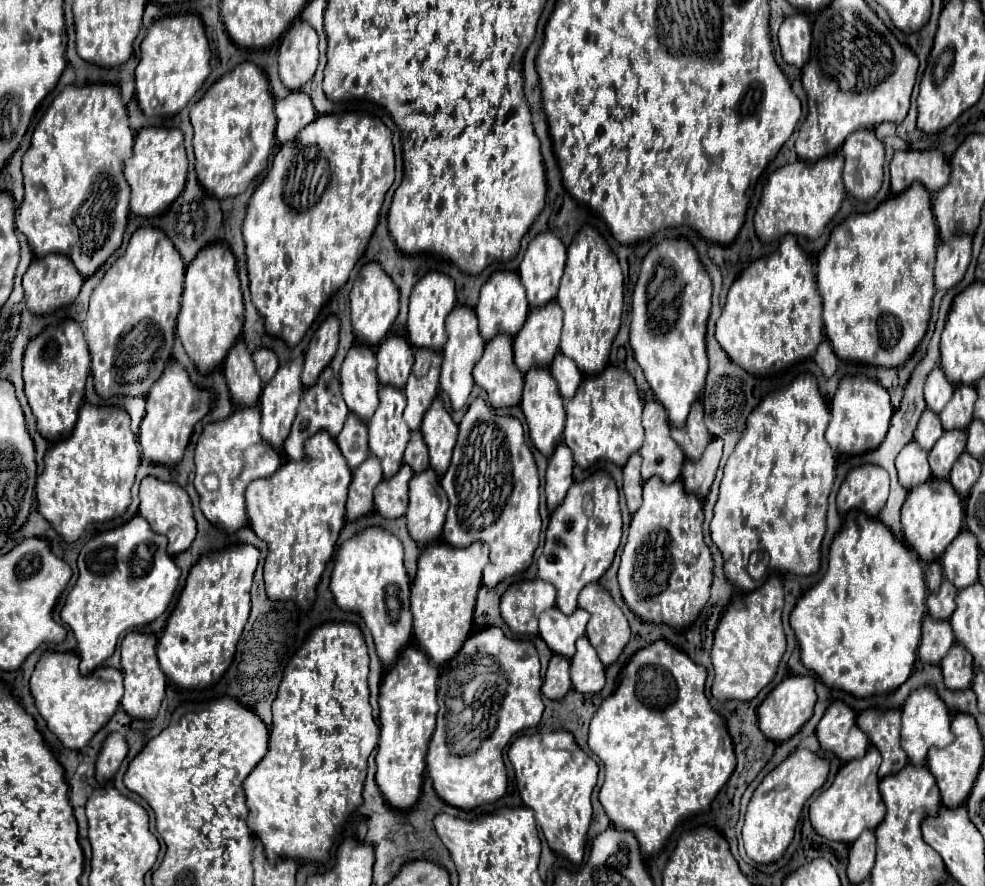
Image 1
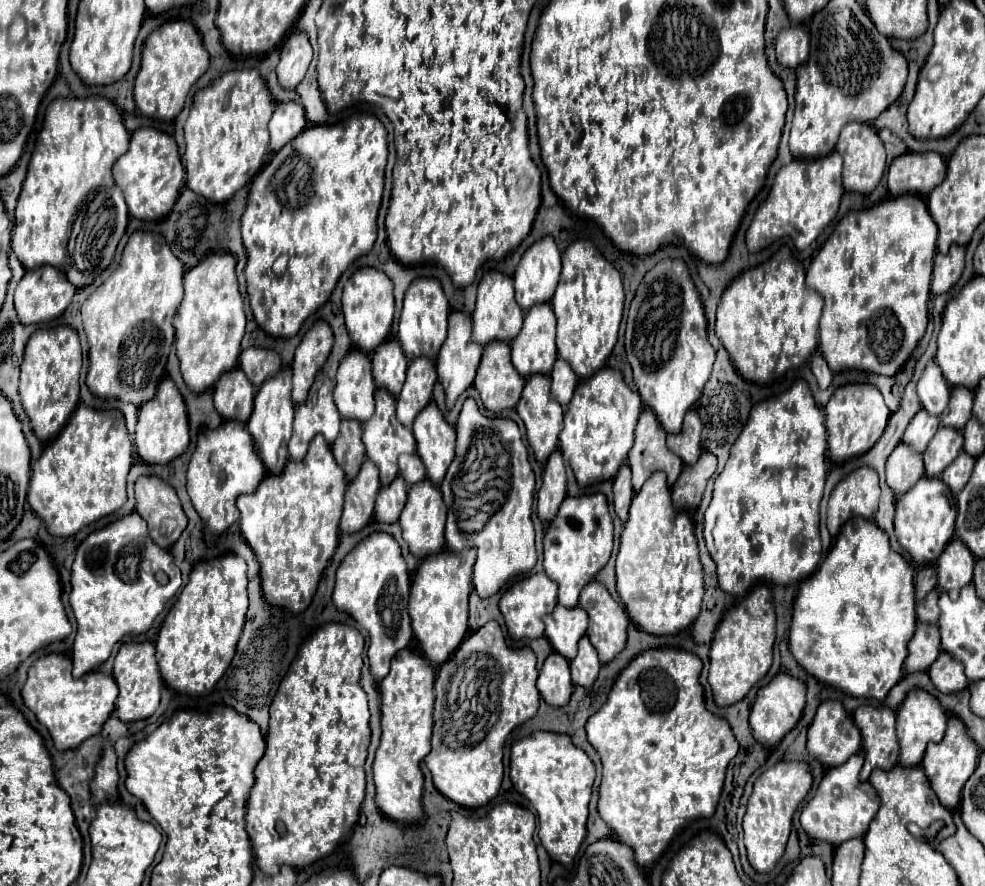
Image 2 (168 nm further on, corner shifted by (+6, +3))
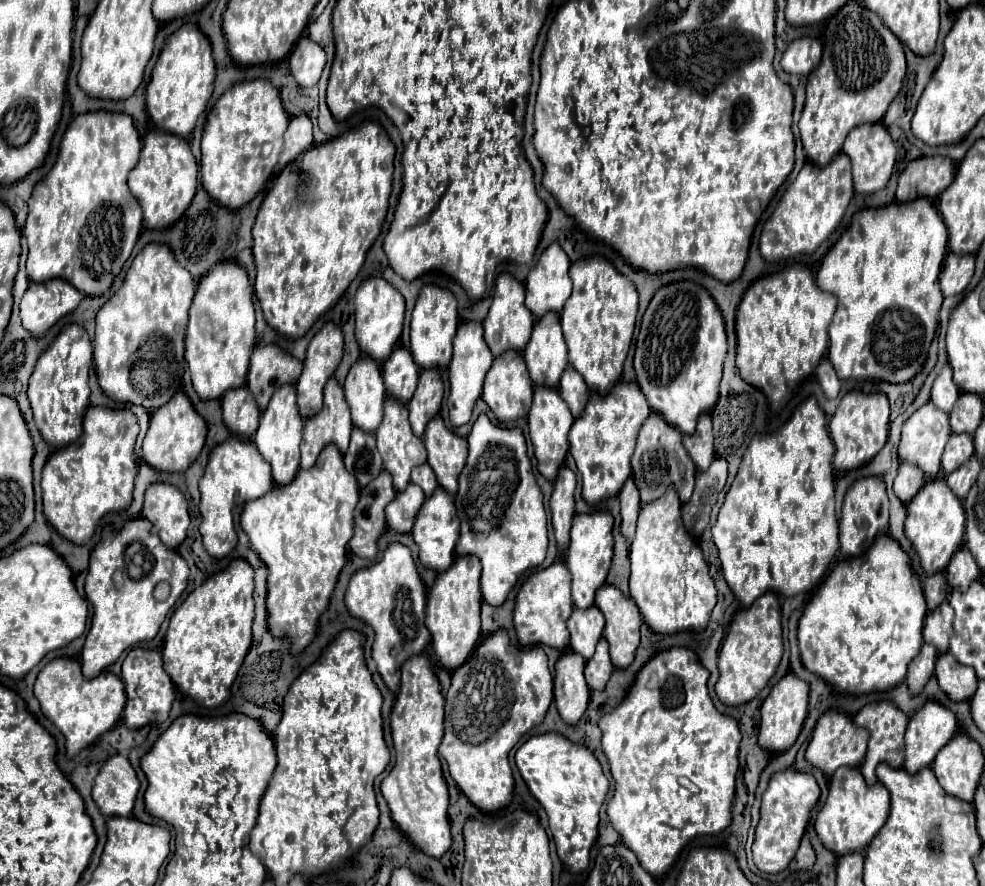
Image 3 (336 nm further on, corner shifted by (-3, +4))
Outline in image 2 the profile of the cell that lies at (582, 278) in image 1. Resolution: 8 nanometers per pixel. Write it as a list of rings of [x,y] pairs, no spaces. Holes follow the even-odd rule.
[[[575,240],[563,252],[561,280],[551,300],[557,316],[557,354],[567,360],[579,378],[601,370],[611,354],[623,316],[623,282],[619,272],[591,240]]]

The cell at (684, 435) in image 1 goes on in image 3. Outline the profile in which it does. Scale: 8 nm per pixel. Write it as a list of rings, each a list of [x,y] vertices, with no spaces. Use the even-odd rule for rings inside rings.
[[[704,413],[704,415],[700,415],[700,419],[698,419],[696,433],[682,437],[682,445],[684,445],[684,449],[688,451],[690,459],[696,463],[698,471],[706,471],[706,469],[710,467],[710,463],[716,459],[712,441],[714,441],[712,421],[710,421],[710,415]]]

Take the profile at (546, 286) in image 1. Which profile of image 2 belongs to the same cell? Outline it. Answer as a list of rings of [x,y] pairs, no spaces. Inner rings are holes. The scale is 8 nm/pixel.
[[[551,236],[525,250],[515,268],[515,298],[523,310],[549,302],[561,272],[561,252]]]

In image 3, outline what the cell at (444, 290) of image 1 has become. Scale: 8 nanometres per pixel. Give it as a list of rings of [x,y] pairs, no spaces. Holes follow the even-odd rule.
[[[426,285],[416,301],[412,323],[410,323],[410,341],[412,341],[412,357],[414,363],[422,369],[434,367],[448,367],[452,359],[452,339],[458,329],[458,311],[456,299],[448,289]]]

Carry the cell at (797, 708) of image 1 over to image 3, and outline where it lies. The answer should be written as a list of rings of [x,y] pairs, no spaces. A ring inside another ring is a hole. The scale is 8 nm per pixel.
[[[788,673],[772,687],[770,695],[760,707],[760,713],[762,713],[762,719],[760,719],[760,729],[758,729],[758,745],[770,753],[782,753],[790,749],[794,741],[798,739],[798,733],[808,715],[808,683]]]

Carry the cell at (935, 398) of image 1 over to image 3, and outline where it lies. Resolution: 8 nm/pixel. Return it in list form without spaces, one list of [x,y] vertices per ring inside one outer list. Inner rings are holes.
[[[946,365],[946,367],[940,371],[940,375],[936,377],[936,381],[934,381],[932,399],[930,399],[930,401],[932,401],[936,407],[940,407],[944,413],[950,413],[958,397],[960,397],[960,391],[958,391],[956,383],[952,381],[952,367]]]

